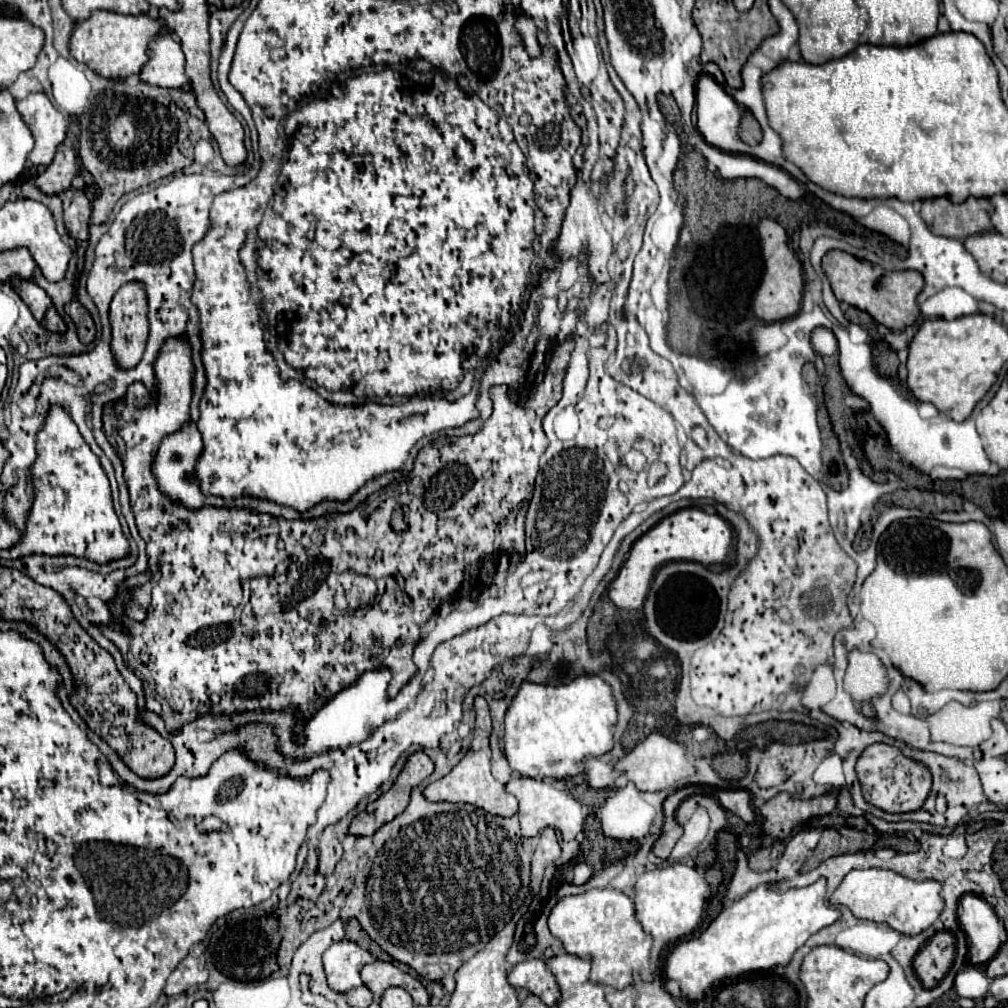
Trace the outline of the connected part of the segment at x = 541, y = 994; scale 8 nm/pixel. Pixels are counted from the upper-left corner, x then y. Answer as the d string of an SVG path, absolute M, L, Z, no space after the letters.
M529 959L529 961L517 963L509 973L509 983L513 987L527 989L549 1007L555 1007L561 999L559 985L543 959Z

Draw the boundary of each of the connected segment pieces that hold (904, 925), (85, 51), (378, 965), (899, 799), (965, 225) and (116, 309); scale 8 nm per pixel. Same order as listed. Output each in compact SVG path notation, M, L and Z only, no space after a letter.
M853 869L831 895L831 905L845 905L857 919L887 923L903 935L917 935L931 927L943 911L941 885L933 879L915 881L889 869Z
M95 11L89 19L77 23L71 35L71 55L107 79L135 75L149 61L149 43L161 33L163 23L151 15L121 15L115 11Z
M373 961L369 965L363 967L361 971L361 979L363 983L377 995L381 997L383 991L387 987L393 987L393 985L399 985L403 989L407 989L413 997L413 1001L417 1005L427 1005L429 1003L429 993L427 989L421 985L421 981L409 973L405 973L403 969L395 967L393 963L387 963L387 961Z
M873 743L861 753L857 761L857 775L863 787L865 799L887 813L917 811L925 803L931 791L929 769L923 763L905 757L897 747L891 747L885 743Z
M937 197L923 201L921 219L935 235L967 239L969 235L989 231L989 199L969 197L955 205L949 197Z
M125 283L113 297L111 301L111 311L109 311L109 321L113 327L113 341L111 341L111 351L115 355L115 361L129 369L135 367L145 351L147 343L147 295L143 291L143 283Z

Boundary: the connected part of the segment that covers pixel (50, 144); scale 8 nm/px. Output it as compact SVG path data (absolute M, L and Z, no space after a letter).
M31 93L25 99L17 101L17 109L29 125L35 147L29 155L33 165L47 167L55 155L59 143L63 143L67 133L67 119L53 107L45 93Z

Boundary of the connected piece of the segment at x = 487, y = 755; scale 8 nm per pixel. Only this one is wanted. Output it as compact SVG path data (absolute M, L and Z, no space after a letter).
M475 697L475 711L477 711L477 725L475 725L475 735L471 749L467 755L457 763L449 775L443 779L429 783L425 789L425 797L429 801L451 801L451 803L471 803L481 809L485 809L491 815L501 815L501 817L511 817L517 813L517 799L505 791L505 787L495 781L491 773L492 752L489 749L489 735L492 731L492 721L489 717L489 705L483 697Z

